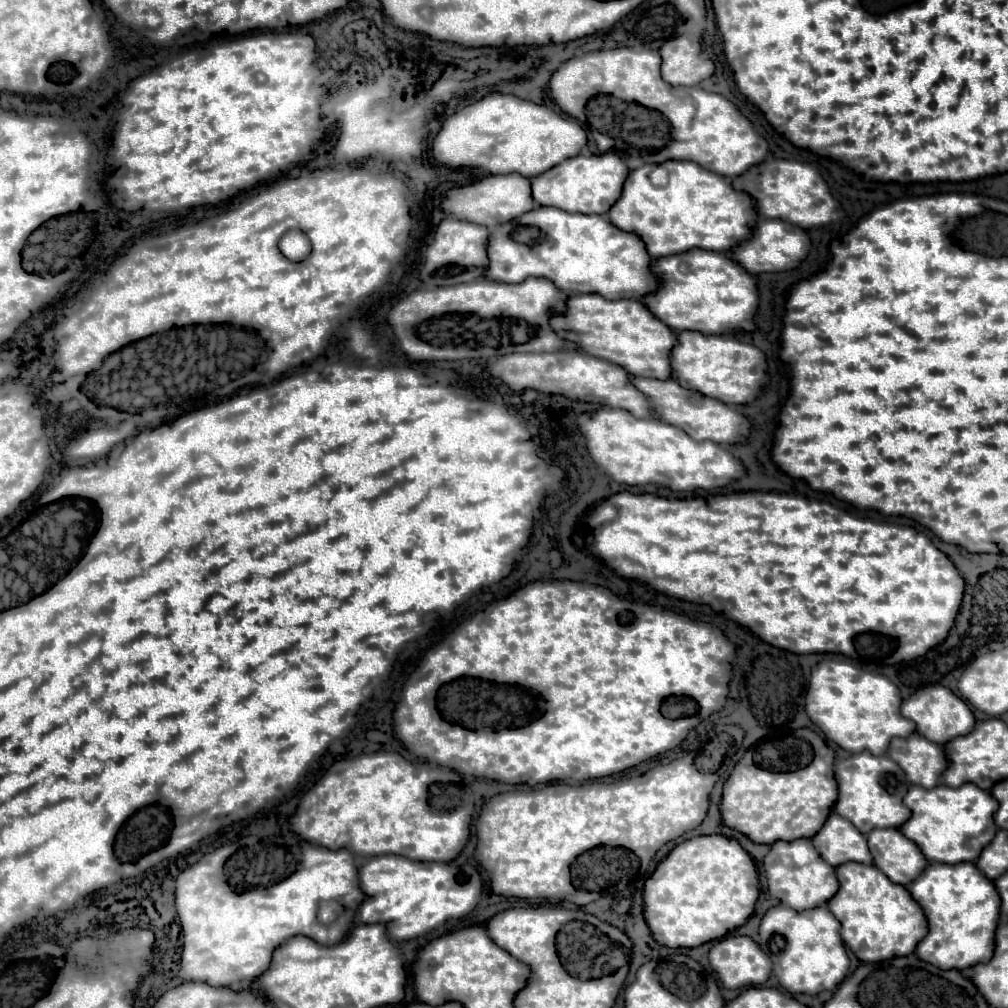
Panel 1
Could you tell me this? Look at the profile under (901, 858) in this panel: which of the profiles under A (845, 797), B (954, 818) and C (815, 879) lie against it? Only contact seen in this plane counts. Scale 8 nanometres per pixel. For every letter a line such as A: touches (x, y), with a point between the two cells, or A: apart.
A: touches (881, 828)
B: touches (914, 844)
C: apart

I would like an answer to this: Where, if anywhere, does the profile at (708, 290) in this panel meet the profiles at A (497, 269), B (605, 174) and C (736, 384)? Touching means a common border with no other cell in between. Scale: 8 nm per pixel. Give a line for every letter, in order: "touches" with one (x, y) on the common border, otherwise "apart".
A: touches (655, 277)
B: apart
C: touches (703, 332)

